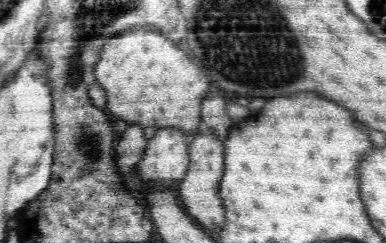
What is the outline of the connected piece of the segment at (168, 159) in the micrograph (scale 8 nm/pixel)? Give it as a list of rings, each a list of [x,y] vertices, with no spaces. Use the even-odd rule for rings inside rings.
[[[165,127],[159,129],[153,139],[148,139],[147,147],[143,151],[141,161],[137,163],[136,169],[142,173],[142,179],[148,183],[161,182],[161,184],[175,186],[185,177],[189,169],[189,144],[192,142],[189,134],[185,131],[175,129],[175,127]]]

